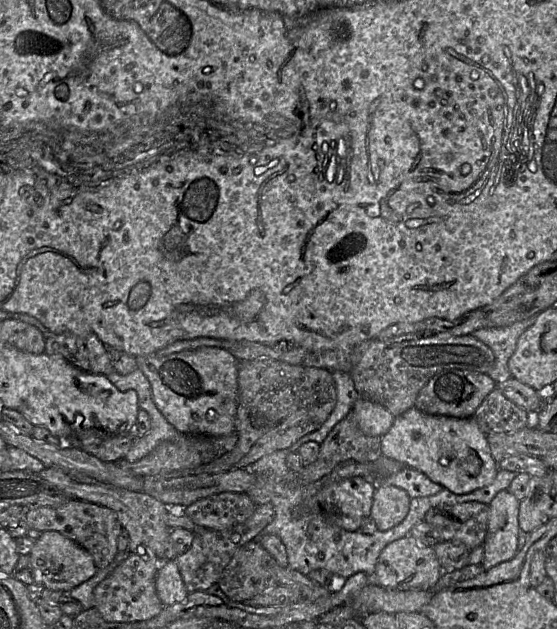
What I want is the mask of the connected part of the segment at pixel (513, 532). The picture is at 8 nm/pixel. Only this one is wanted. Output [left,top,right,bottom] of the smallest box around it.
[483,489,519,570]

